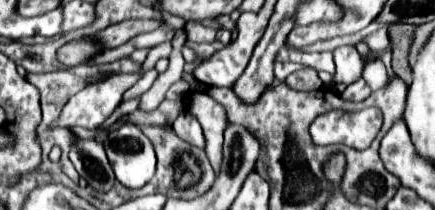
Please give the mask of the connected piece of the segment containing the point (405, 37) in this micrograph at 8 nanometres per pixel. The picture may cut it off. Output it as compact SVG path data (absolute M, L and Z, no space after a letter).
M391 24L389 26L389 40L391 40L391 50L393 50L393 72L409 84L411 80L411 68L407 64L407 54L409 46L415 38L415 26L407 24Z

